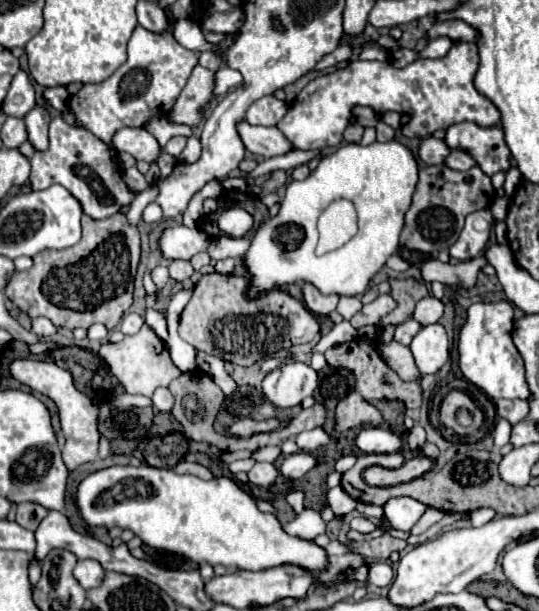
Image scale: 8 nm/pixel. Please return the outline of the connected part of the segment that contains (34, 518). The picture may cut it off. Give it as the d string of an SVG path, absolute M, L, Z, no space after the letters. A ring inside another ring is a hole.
M19 504L17 506L17 524L35 532L37 530L37 524L41 524L41 520L47 516L47 510L39 504Z

